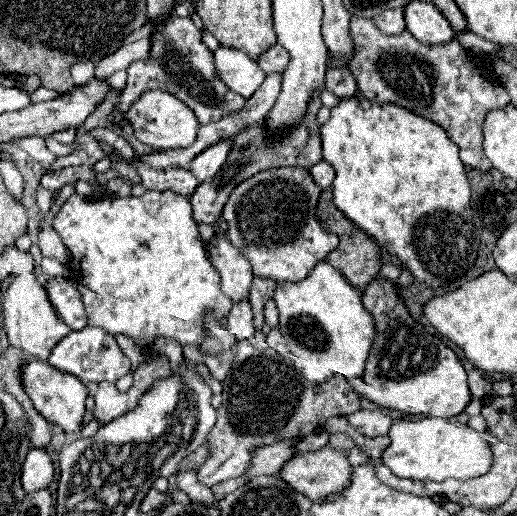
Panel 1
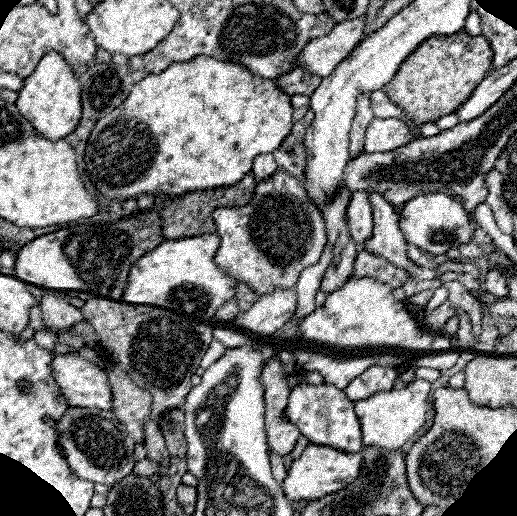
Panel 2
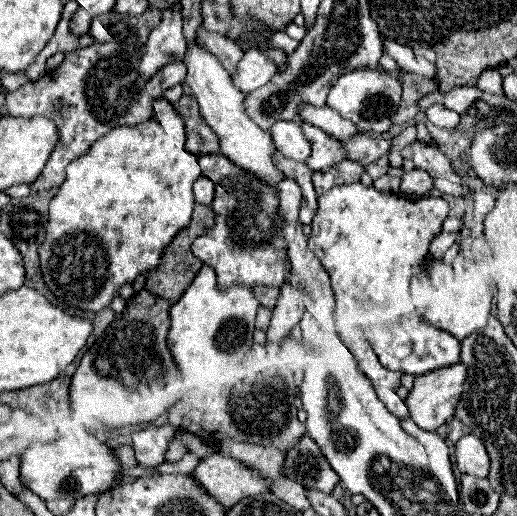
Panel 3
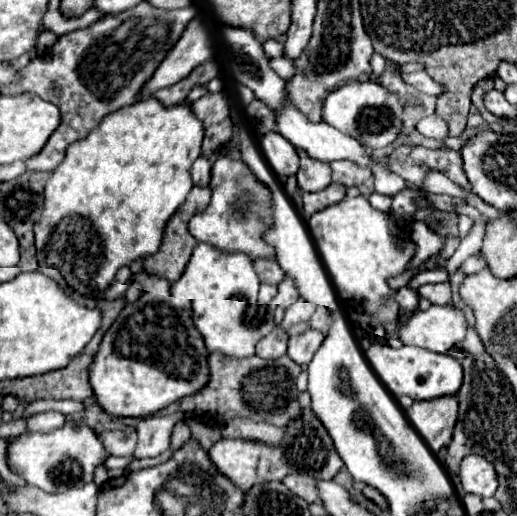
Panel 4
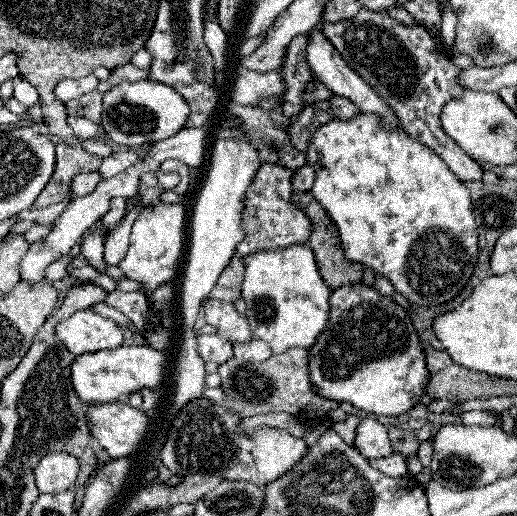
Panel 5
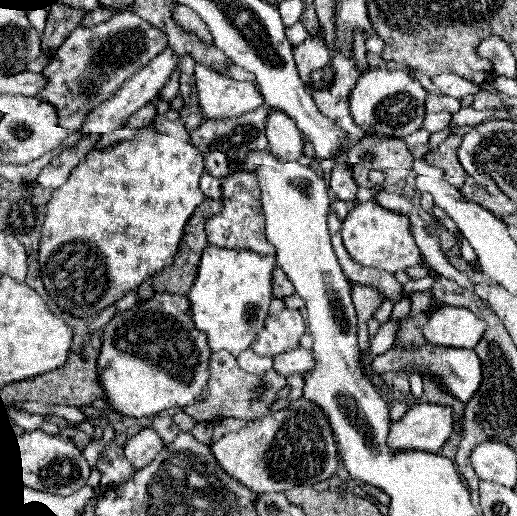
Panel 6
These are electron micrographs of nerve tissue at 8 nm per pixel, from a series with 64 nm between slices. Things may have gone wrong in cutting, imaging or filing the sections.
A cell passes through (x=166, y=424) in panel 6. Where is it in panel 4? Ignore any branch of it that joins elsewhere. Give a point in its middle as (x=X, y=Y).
(x=182, y=433)

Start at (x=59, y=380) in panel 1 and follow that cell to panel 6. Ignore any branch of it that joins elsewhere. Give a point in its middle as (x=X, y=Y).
(x=426, y=427)

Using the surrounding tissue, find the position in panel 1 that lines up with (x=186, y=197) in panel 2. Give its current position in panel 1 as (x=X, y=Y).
(x=367, y=246)

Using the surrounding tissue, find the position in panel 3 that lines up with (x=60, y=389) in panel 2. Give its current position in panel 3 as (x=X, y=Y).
(x=199, y=502)

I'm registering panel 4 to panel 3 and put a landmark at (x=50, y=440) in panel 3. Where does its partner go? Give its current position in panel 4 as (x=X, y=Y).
(x=51, y=432)

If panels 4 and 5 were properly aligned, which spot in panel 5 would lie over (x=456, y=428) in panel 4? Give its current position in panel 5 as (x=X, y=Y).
(x=82, y=427)

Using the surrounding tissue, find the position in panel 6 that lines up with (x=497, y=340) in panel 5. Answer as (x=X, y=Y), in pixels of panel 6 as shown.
(x=21, y=344)

